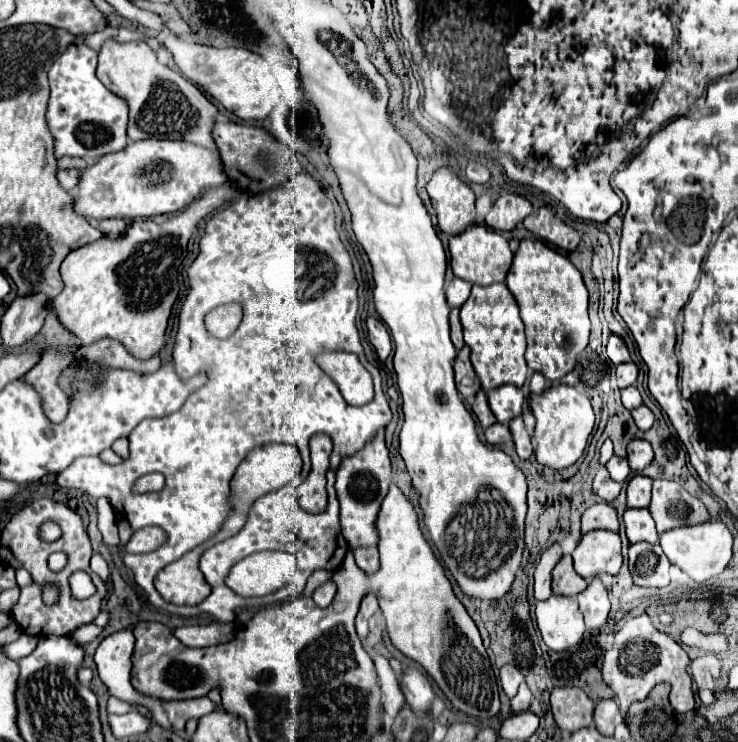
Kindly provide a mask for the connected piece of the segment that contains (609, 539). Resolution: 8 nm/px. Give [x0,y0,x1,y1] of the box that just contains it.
[572,529,622,579]

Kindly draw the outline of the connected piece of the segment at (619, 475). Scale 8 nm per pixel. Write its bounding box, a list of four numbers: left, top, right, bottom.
[606,455,630,483]

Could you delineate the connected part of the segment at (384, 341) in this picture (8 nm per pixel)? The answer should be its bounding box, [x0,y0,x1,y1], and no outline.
[366,317,392,361]

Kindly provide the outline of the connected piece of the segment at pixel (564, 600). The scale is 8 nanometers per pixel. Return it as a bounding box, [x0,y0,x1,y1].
[536,595,584,651]

